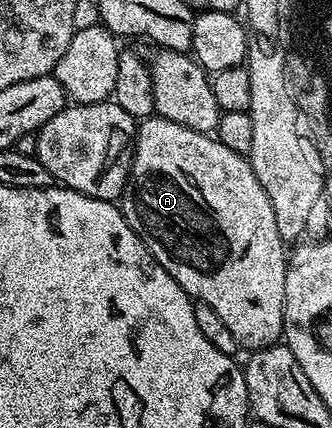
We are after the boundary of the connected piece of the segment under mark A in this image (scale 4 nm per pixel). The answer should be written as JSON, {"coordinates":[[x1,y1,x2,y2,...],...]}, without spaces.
{"coordinates":[[148,116,138,125,135,134,135,151,131,153,131,169,127,175,127,184,123,187,121,211,129,226,139,235,141,242,153,254,153,258,167,271,185,290,192,301,210,306,218,314,221,322,229,329,229,334,237,338,237,342,247,350,268,348,270,344,280,343,283,334,283,303,285,302,285,274,289,263,289,252,285,247,283,236,277,230,277,218,273,218,273,206,269,202,269,194,261,190,261,182,257,182,257,174,253,174,251,161,242,152,229,150,214,135,189,130,189,126,181,126,177,122,169,122,164,116]]}

